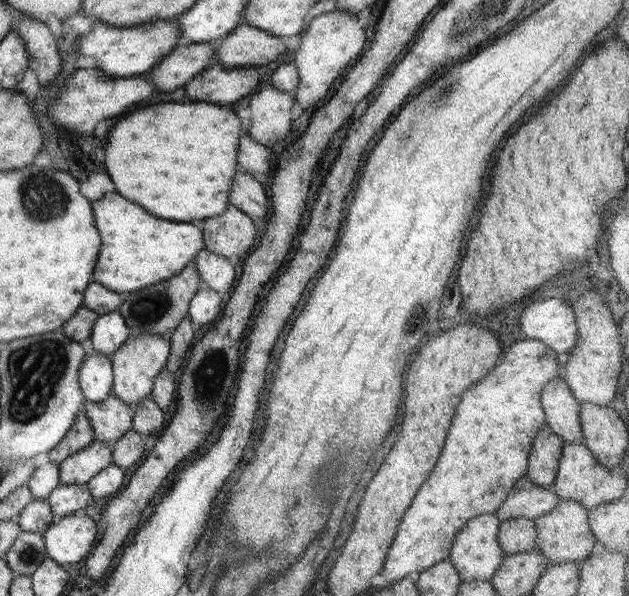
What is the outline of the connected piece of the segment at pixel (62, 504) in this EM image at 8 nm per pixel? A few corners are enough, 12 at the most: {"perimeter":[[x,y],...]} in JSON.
{"perimeter":[[86,484],[62,485],[50,493],[54,514],[84,509],[93,496]]}

